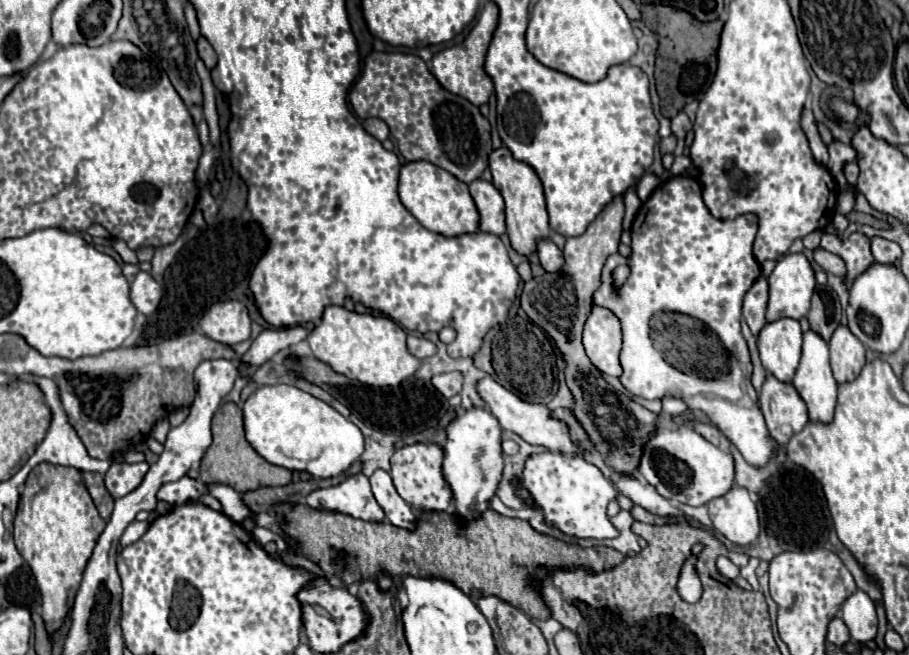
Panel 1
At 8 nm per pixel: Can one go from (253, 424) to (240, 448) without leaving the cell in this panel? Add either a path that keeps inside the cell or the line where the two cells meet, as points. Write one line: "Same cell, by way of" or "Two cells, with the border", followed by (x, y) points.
Two cells, with the border (241, 407), (243, 409), (245, 436), (250, 445), (268, 463), (285, 467), (292, 472)

